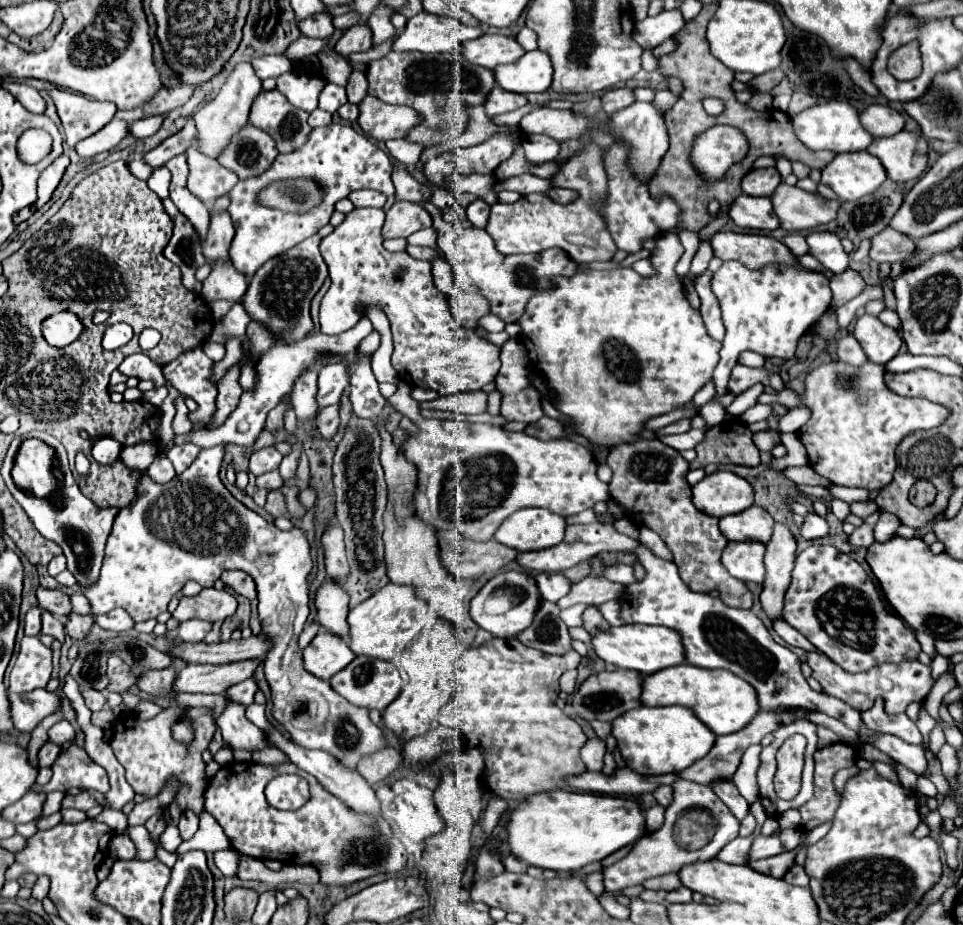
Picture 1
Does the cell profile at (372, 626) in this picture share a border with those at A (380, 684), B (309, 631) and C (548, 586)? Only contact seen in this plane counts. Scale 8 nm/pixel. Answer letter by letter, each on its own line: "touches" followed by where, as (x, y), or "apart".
A: touches (374, 657)
B: apart
C: apart

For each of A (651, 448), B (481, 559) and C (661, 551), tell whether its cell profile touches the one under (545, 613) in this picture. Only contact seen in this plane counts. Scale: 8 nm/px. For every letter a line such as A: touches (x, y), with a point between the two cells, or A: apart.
A: apart
B: apart
C: apart

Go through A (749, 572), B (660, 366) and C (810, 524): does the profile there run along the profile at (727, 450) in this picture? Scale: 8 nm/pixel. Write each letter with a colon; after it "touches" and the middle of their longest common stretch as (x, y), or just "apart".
A: apart
B: apart
C: apart

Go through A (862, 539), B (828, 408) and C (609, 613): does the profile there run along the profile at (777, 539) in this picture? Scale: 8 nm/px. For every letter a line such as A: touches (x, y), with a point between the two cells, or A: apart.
A: apart
B: apart
C: apart

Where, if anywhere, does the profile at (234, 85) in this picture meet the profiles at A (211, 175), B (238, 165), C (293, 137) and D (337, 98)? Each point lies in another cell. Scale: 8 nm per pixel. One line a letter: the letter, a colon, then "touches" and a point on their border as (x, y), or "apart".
A: touches (204, 153)
B: touches (231, 138)
C: touches (252, 103)
D: apart

